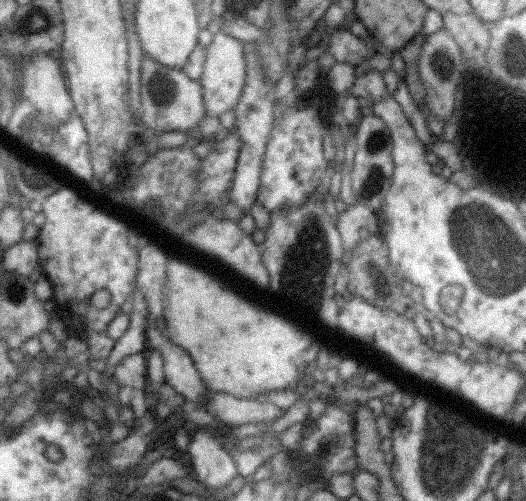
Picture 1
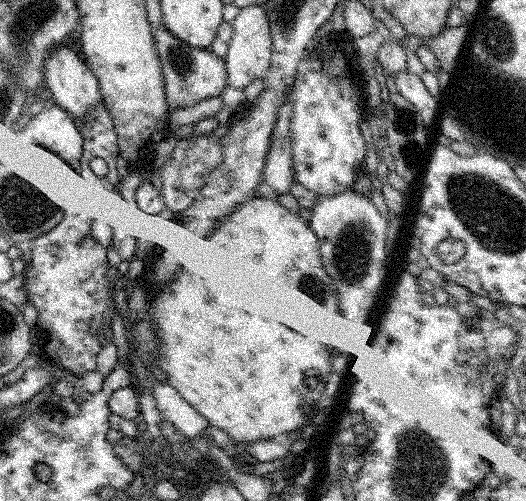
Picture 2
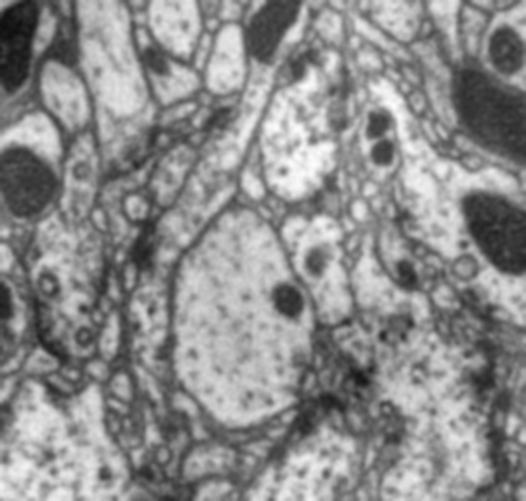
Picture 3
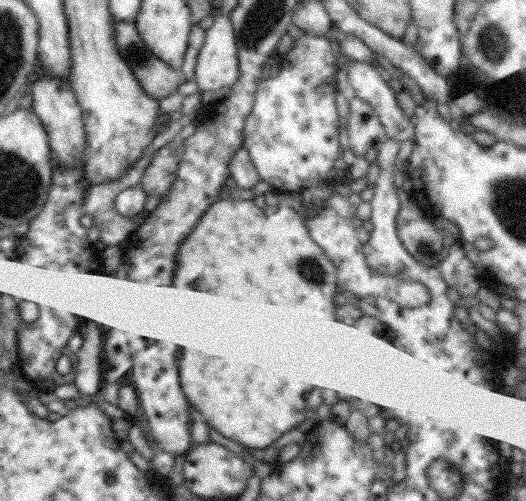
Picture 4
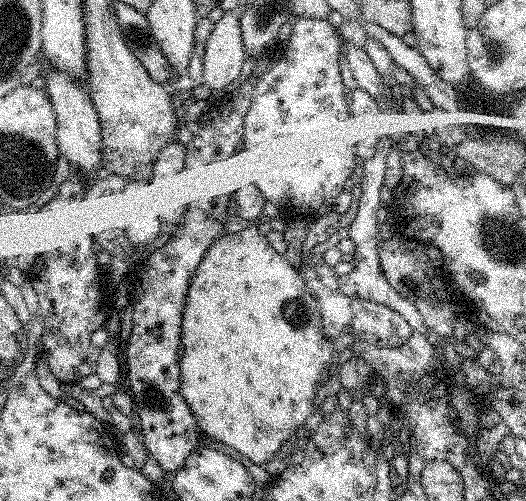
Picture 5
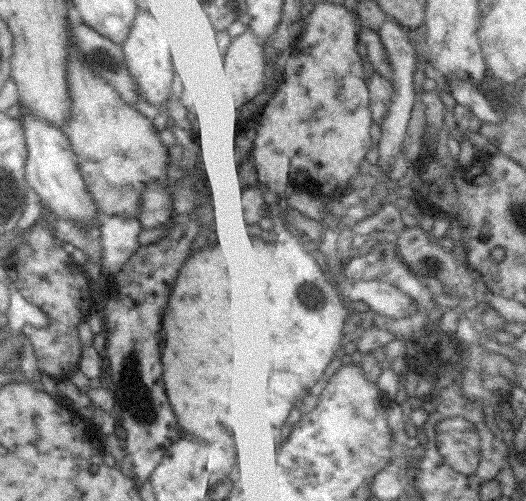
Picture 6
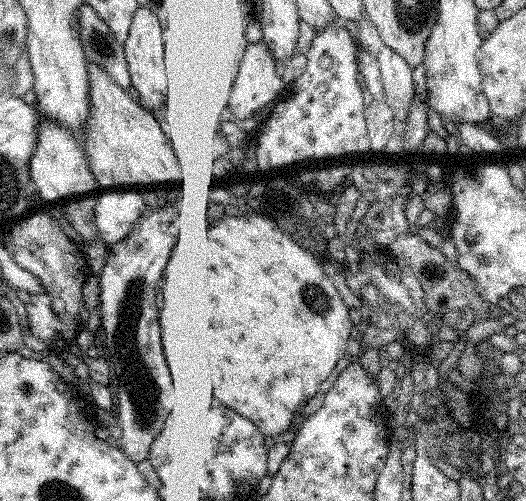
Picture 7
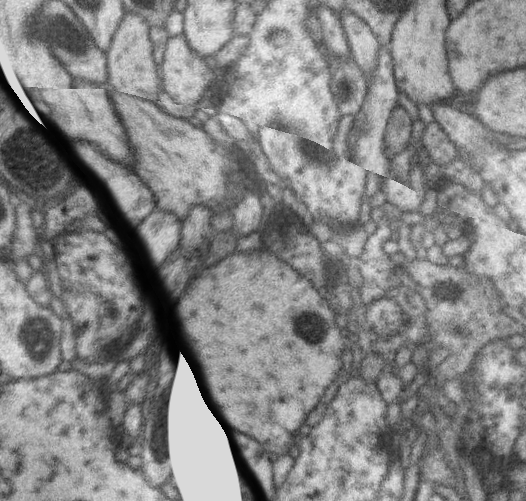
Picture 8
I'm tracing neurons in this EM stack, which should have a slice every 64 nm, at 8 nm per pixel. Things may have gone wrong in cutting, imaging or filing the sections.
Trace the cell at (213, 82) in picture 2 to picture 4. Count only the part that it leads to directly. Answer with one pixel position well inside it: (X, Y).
(162, 81)

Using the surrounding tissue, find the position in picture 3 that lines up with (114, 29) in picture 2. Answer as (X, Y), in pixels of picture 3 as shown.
(102, 32)

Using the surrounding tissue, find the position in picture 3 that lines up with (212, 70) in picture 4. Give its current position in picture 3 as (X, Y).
(220, 75)

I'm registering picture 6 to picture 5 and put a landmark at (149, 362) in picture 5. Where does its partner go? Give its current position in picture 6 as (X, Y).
(131, 359)

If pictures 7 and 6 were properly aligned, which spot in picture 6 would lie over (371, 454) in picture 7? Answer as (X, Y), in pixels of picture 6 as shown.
(375, 446)

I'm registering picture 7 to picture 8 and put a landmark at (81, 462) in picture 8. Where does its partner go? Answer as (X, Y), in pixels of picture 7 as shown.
(55, 442)

